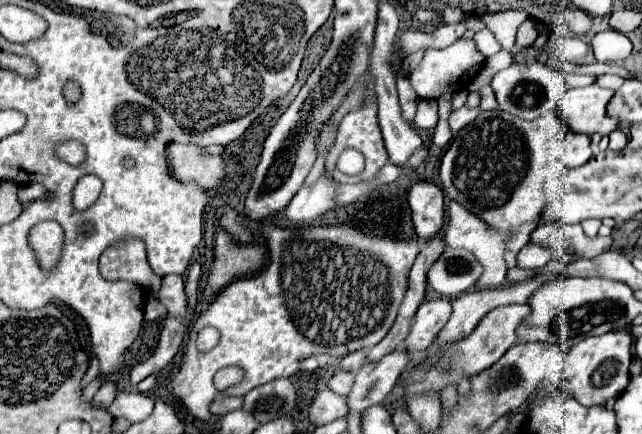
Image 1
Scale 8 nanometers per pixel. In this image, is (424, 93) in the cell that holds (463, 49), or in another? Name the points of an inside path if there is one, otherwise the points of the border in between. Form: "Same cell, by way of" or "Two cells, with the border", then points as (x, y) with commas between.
Same cell, by way of (441, 71)

